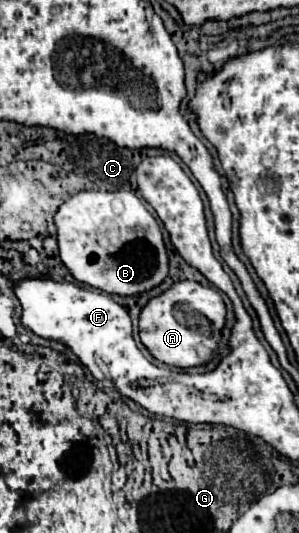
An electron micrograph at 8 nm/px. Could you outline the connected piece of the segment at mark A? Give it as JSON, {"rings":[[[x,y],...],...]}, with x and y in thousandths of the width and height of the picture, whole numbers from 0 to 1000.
{"rings":[[[595,525],[555,548],[502,559],[475,574],[462,619],[475,645],[522,675],[562,687],[629,690],[709,675],[749,600],[756,574],[716,540],[642,525]]]}

